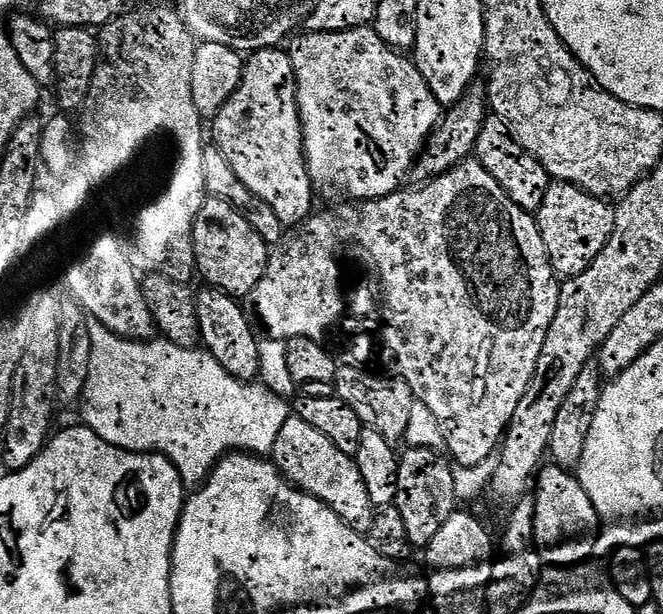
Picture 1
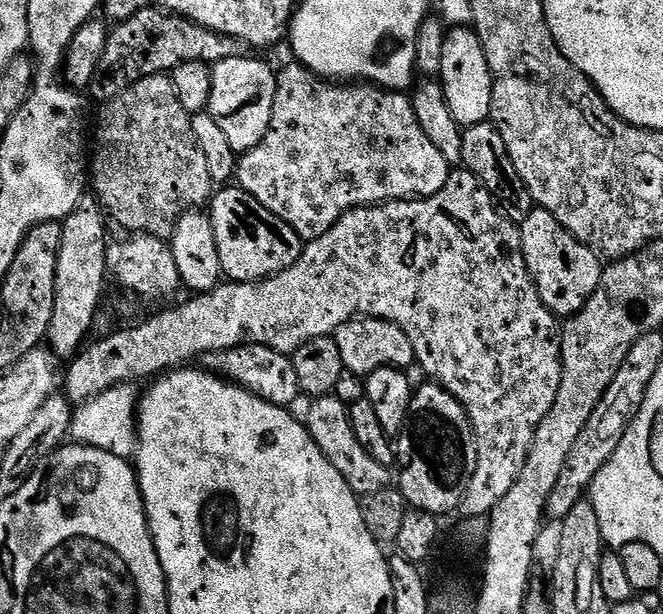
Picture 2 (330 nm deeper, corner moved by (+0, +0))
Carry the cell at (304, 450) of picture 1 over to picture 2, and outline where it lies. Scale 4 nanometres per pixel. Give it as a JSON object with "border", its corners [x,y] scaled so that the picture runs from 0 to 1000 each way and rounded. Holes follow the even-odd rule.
{"border":[[[507,642],[480,645],[466,656],[471,660],[465,664],[462,695],[468,713],[474,713],[480,733],[486,733],[498,759],[504,759],[504,765],[510,765],[510,772],[522,779],[528,798],[534,798],[538,808],[563,808],[578,801],[590,790],[585,788],[590,782],[593,787],[593,770],[591,775],[585,770],[590,769],[587,757],[570,752],[570,746],[561,746],[558,739],[552,739],[546,720],[540,720],[538,710],[534,708],[534,694],[528,687],[525,673],[526,660],[517,658],[510,647],[511,643]]]}

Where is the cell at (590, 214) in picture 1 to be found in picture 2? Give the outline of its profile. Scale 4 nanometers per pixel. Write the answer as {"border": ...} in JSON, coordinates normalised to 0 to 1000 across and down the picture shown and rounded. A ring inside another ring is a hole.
{"border":[[[804,337],[802,345],[781,370],[796,445],[808,461],[817,492],[842,518],[861,518],[876,508],[905,464],[906,419],[896,406],[860,383],[842,362],[842,355],[836,355],[836,349],[830,349],[822,339]]]}

